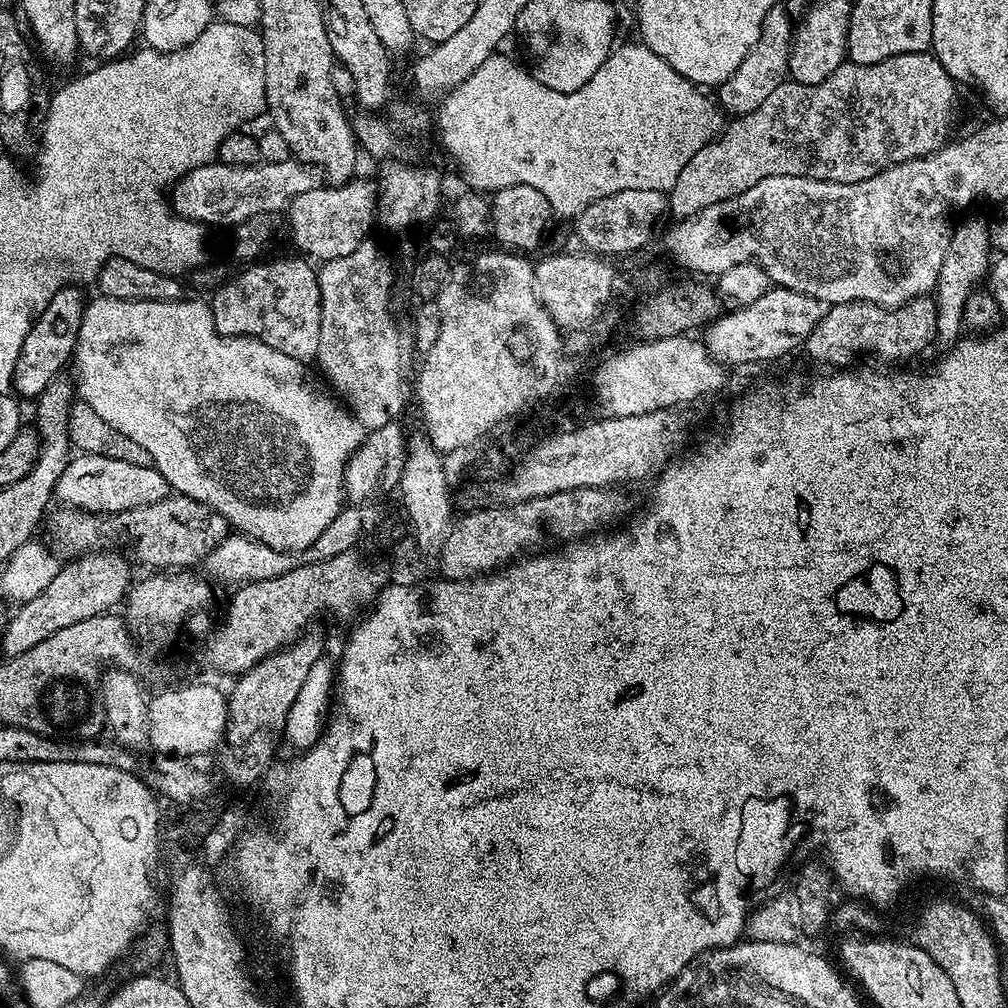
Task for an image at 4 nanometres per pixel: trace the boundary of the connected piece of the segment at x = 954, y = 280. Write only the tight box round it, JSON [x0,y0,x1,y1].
[934,216,994,346]

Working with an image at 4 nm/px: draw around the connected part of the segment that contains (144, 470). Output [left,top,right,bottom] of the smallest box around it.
[54,454,170,514]

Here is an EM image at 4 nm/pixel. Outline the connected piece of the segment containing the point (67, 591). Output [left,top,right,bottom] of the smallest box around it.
[4,550,133,658]

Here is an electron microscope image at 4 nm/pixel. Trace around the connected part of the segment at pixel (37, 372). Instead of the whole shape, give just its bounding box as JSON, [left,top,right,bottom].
[12,286,86,402]

